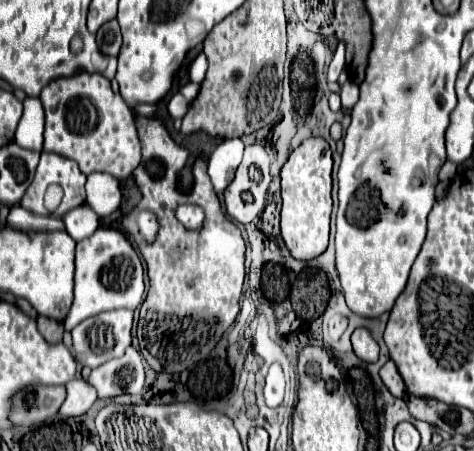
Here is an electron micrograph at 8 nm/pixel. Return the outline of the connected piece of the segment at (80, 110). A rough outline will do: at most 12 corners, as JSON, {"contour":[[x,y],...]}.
{"contour":[[84,72],[40,92],[42,152],[84,174],[140,164],[134,112]]}

